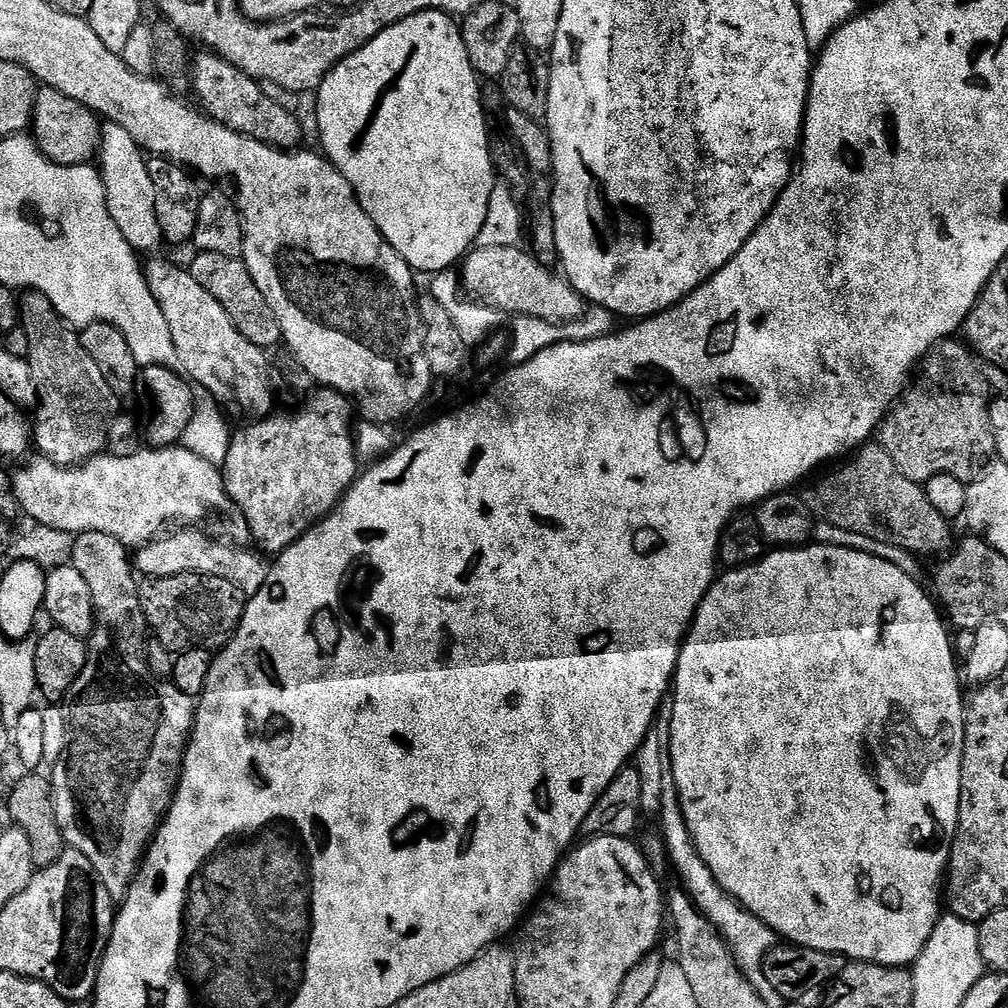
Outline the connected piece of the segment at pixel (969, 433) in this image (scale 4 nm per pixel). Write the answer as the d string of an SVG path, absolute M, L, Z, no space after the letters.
M956 338L942 340L924 355L918 364L918 375L904 395L885 413L878 429L878 443L884 447L886 454L890 454L894 466L898 466L898 470L906 474L910 482L921 486L938 474L950 474L959 480L971 482L989 467L996 450L988 414L990 385L982 368L980 372L981 365L969 345L964 342L959 344L958 341Z

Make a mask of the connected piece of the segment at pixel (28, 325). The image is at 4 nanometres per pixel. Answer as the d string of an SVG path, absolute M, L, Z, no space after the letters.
M25 291L19 297L20 323L29 338L29 352L26 357L28 365L34 370L38 389L38 407L36 424L34 420L34 444L40 447L39 455L56 464L79 466L93 456L99 456L108 447L108 428L114 419L112 407L118 404L118 397L113 392L110 382L98 370L98 362L86 354L80 341L80 332L73 328L54 310L54 306L40 292Z

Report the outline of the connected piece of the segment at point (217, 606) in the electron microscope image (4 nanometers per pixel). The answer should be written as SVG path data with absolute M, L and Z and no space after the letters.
M191 572L145 579L140 584L140 601L155 643L167 652L179 654L195 648L223 648L238 630L249 597L234 582L226 582L226 578Z

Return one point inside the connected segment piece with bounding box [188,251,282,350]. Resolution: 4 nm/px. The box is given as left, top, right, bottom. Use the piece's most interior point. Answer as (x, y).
(226, 277)

